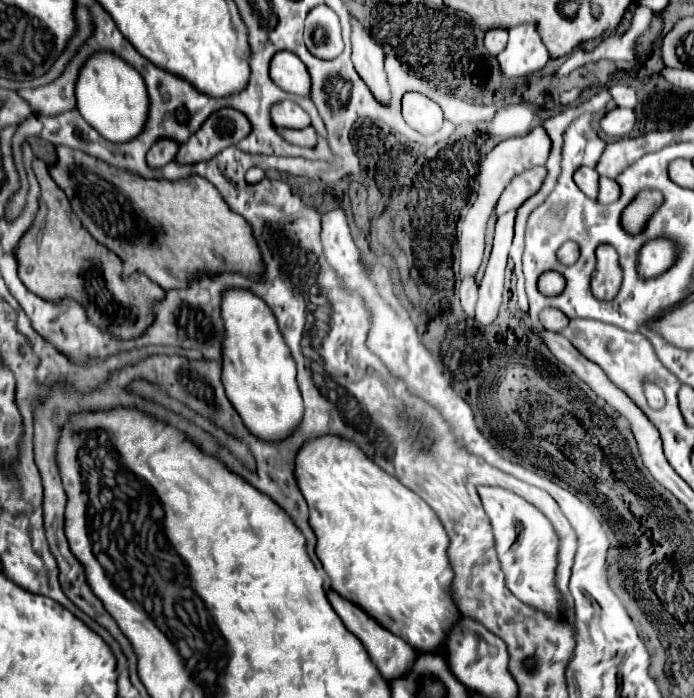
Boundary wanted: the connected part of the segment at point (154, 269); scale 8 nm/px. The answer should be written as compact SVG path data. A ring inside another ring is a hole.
M57 145L55 151L57 163L49 167L49 175L67 195L71 209L81 219L83 227L123 261L125 275L139 271L163 289L177 289L185 287L199 271L221 273L229 269L249 273L249 277L257 277L257 273L261 273L261 255L257 253L257 243L249 233L249 225L245 225L245 221L241 221L241 217L237 217L237 213L233 213L225 201L221 201L217 189L213 189L213 185L209 185L209 181L203 177L191 175L179 181L143 179L127 169L107 165L97 157L65 145Z

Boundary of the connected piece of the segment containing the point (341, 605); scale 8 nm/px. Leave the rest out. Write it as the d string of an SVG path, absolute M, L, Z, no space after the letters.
M333 589L327 591L327 599L329 599L331 607L335 609L335 613L341 617L343 625L365 645L365 649L367 649L371 661L375 663L375 667L379 665L379 673L383 675L383 679L389 681L389 679L399 677L399 675L403 675L405 671L409 671L411 663L413 663L415 657L417 657L417 653L413 651L413 647L409 647L401 637L395 637L393 633L389 633L385 627L377 625L377 621L373 621L361 607L353 605L353 603L347 601L345 597L341 597L337 591L333 591Z

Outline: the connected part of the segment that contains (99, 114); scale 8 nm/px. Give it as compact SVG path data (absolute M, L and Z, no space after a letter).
M97 51L85 61L75 81L75 97L77 111L83 119L109 141L129 141L129 137L137 137L141 125L145 125L149 97L143 77L111 51Z

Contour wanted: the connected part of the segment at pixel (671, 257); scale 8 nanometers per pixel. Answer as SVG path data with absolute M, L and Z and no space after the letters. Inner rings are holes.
M663 239L649 241L641 253L639 253L639 271L643 277L655 277L663 273L673 261L675 261L677 249L673 243L667 243Z

